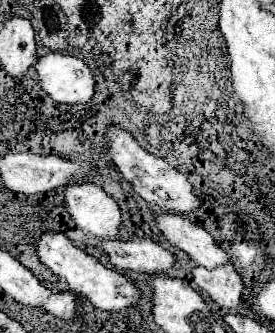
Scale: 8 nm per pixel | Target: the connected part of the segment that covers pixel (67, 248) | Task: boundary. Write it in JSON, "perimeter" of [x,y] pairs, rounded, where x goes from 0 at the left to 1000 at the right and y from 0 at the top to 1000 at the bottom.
{"perimeter":[[[153,700],[131,724],[124,724],[131,760],[145,790],[160,790],[175,808],[189,808],[196,826],[233,832],[247,862],[291,886],[305,886],[349,928],[364,934],[436,934],[458,928],[487,910],[502,910],[509,874],[495,868],[495,856],[480,844],[465,844],[451,826],[436,826],[422,808],[393,808],[378,802],[356,778],[342,778],[335,766],[305,760],[298,748],[269,742],[262,724],[225,706],[225,700]]]}

